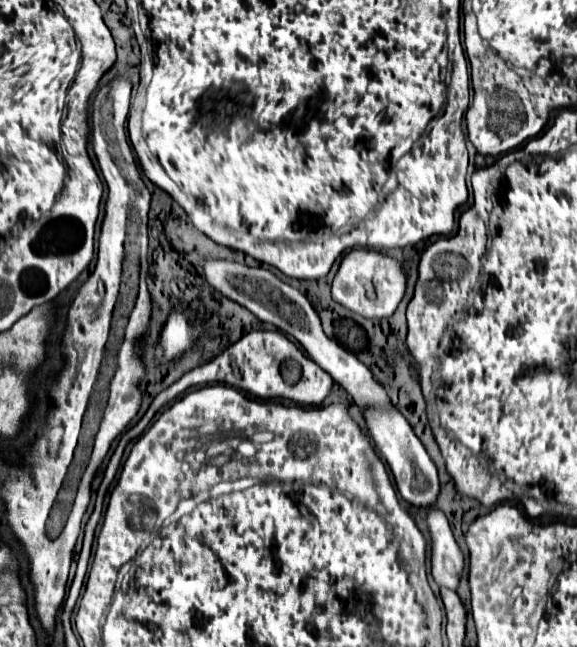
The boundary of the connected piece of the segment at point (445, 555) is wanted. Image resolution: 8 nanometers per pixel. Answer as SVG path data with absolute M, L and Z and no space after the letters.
M435 507L429 509L427 521L429 521L431 537L433 537L433 543L431 543L431 573L433 573L433 579L439 587L457 591L459 579L461 579L461 573L463 573L463 567L465 567L463 551L459 549L443 511L439 511Z

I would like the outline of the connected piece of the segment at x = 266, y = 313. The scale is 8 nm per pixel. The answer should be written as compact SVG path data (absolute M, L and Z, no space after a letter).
M209 259L203 265L205 269L205 277L209 281L211 287L215 287L219 293L223 293L225 297L237 301L239 305L247 307L255 317L259 317L265 323L275 325L279 331L283 331L285 335L295 337L307 351L307 355L323 369L327 371L335 383L339 383L357 405L361 405L361 409L369 409L369 407L389 407L391 399L387 397L385 389L373 379L369 367L365 367L353 353L349 353L347 349L343 349L337 341L327 339L327 335L321 329L321 321L317 311L311 307L311 303L307 301L305 295L301 295L297 289L293 289L291 285L279 281L271 271L265 269L253 269L235 261L217 261L217 259Z

